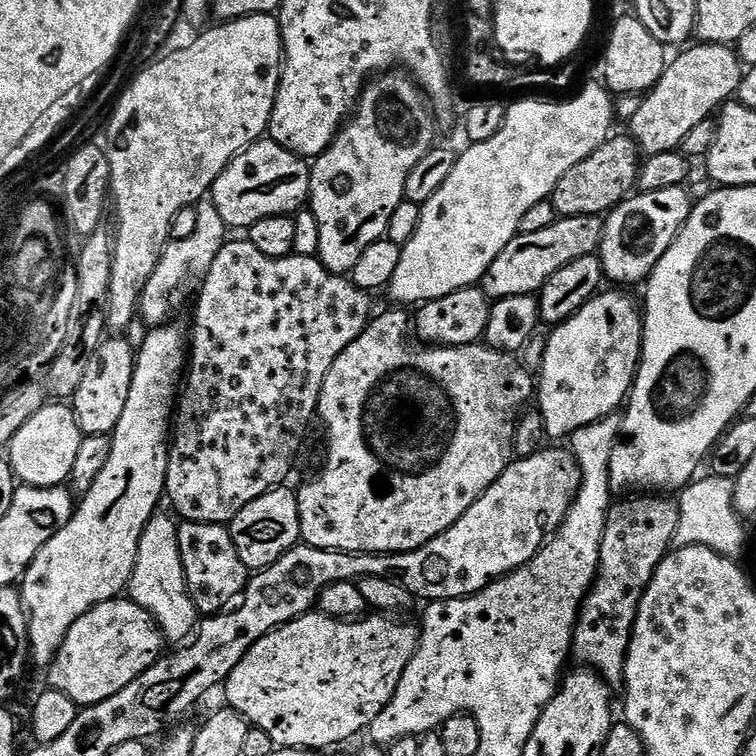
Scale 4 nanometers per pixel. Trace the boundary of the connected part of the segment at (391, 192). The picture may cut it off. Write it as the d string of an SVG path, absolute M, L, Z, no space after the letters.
M389 70L383 74L377 75L360 93L360 99L344 127L340 129L340 133L332 140L332 145L321 154L315 157L314 163L311 165L312 181L310 182L310 211L314 214L314 218L318 218L318 258L324 263L325 268L333 274L350 274L354 270L354 265L358 263L358 258L362 258L362 253L366 251L366 246L370 246L374 242L385 239L388 235L388 227L390 226L390 218L394 214L394 210L398 210L398 206L405 200L404 191L406 190L406 178L410 178L410 170L414 170L414 166L418 166L418 162L422 162L422 158L426 158L426 154L431 148L437 147L436 140L436 116L432 113L429 97L423 88L416 83L415 79L407 71Z

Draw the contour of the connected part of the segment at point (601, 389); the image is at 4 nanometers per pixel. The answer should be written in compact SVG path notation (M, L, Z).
M604 290L593 296L571 318L547 333L544 361L538 373L538 411L549 437L568 438L573 432L605 420L631 393L640 351L644 349L644 318L641 305L624 293L627 291L612 291L616 292Z

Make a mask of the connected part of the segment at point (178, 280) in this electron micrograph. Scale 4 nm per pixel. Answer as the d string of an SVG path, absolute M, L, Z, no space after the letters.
M211 198L199 201L195 205L195 210L198 214L198 223L194 225L194 234L190 234L190 238L181 240L169 239L159 262L154 266L154 274L150 274L150 278L141 290L139 315L142 320L144 316L149 329L159 328L171 321L168 319L171 318L172 311L179 306L192 276L199 277L207 272L218 250L222 250L222 246L229 239L230 229L222 222L222 214L218 214Z

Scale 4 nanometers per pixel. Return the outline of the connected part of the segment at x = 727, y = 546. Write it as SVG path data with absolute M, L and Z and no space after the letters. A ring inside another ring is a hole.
M724 476L700 479L693 479L692 483L679 493L680 521L676 527L675 543L682 548L701 544L722 554L727 560L739 561L744 552L745 521L734 510L732 480Z

